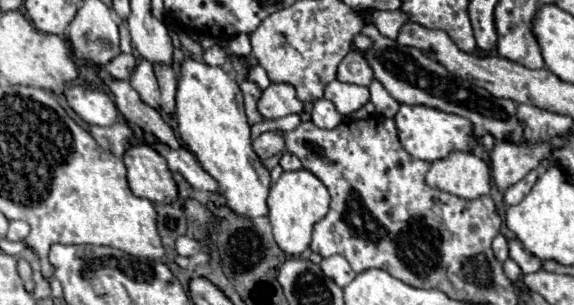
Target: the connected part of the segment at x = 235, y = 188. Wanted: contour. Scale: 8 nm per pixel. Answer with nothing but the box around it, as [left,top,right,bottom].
[176,58,270,220]

